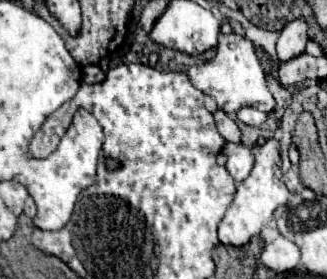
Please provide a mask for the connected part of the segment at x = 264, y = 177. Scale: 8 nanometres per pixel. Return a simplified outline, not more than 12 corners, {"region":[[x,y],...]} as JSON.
{"region":[[279,140],[253,144],[251,174],[219,222],[221,244],[245,246],[289,190]]}

